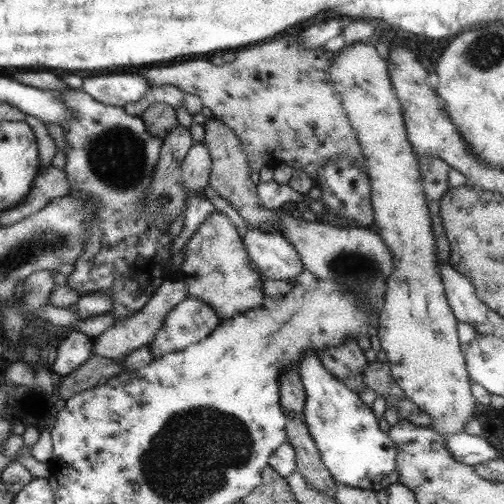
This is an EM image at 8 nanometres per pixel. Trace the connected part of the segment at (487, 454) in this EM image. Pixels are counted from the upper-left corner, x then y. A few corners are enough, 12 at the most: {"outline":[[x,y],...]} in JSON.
{"outline":[[482,435],[444,437],[454,460],[474,466],[502,458]]}

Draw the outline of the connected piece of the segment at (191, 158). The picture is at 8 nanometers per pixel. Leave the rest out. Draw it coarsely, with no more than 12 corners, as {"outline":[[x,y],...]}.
{"outline":[[194,142],[182,163],[184,189],[202,191],[211,173],[203,142]]}

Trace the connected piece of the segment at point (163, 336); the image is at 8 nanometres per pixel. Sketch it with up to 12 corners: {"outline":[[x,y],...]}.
{"outline":[[188,297],[146,345],[155,361],[200,342],[220,323]]}

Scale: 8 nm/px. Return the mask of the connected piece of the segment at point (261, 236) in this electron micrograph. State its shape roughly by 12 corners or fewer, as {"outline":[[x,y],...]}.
{"outline":[[248,227],[243,243],[264,279],[293,283],[304,269],[278,231]]}

